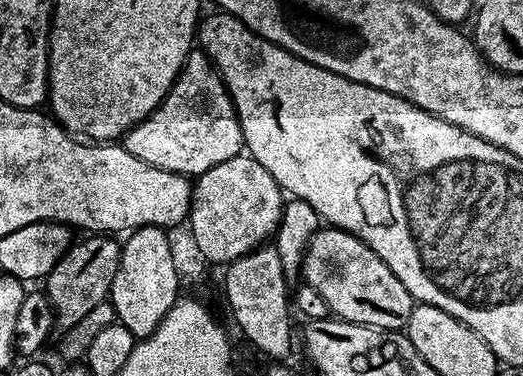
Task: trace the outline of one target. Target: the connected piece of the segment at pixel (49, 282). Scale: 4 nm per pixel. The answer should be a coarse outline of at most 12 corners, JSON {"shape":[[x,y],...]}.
{"shape":[[85,236],[43,280],[67,331],[109,297],[122,243]]}

